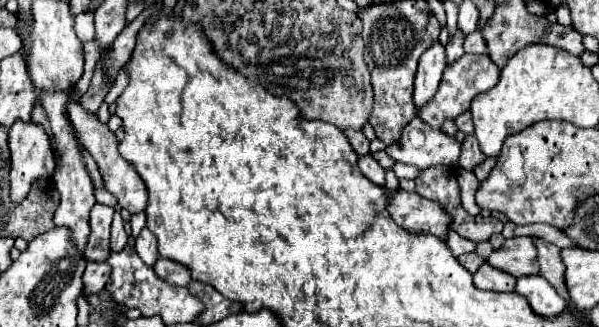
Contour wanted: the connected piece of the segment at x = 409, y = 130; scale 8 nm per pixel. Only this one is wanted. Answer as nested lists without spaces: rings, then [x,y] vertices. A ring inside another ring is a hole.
[[[413,117],[413,121],[403,129],[401,139],[387,147],[385,153],[399,163],[415,165],[419,169],[429,169],[433,165],[457,167],[461,141],[449,137],[441,129],[431,129],[425,121]]]

